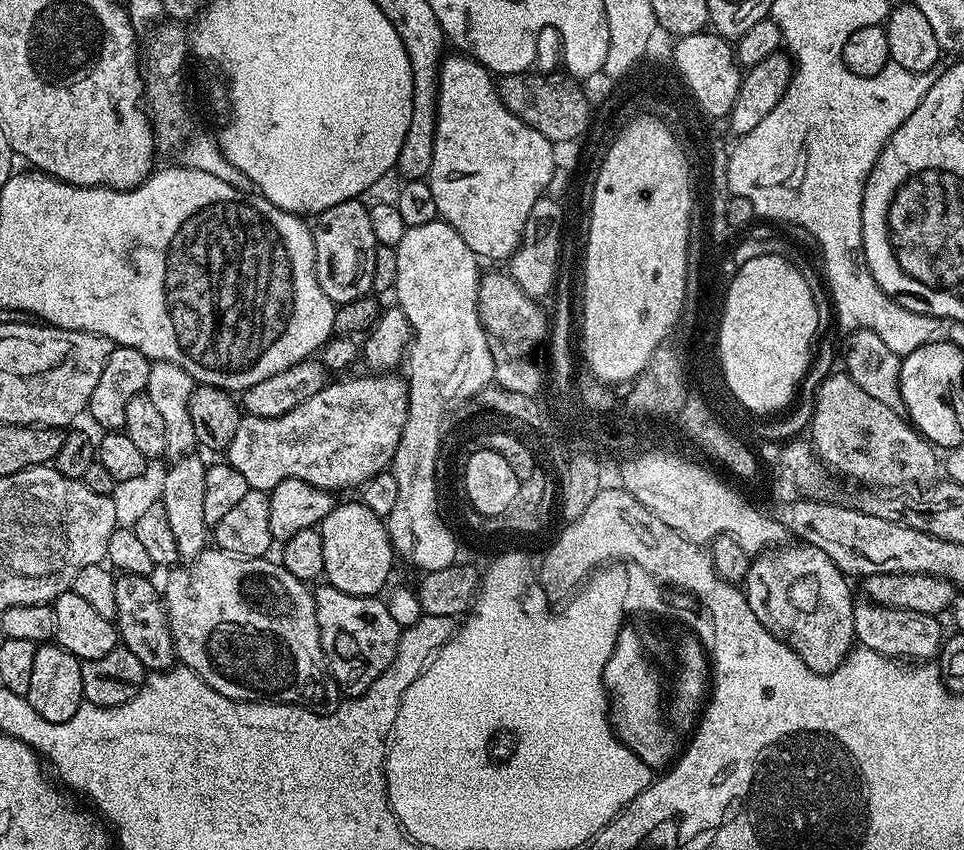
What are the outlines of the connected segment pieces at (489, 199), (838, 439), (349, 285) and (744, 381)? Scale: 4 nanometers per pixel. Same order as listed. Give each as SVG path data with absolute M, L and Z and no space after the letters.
M467 54L455 55L445 55L440 61L434 158L426 179L438 205L439 219L459 234L470 246L472 255L504 262L520 245L526 218L530 218L530 206L548 191L548 183L555 174L553 143L506 110L493 73Z
M843 370L833 371L817 390L810 443L827 467L860 484L873 484L876 490L900 490L903 484L923 485L937 479L937 449L901 413L890 410L880 398L870 398Z
M360 198L338 202L338 206L330 206L330 210L319 213L311 225L312 237L314 238L316 277L326 294L326 298L330 298L335 305L354 302L373 291L377 242L374 226L370 222L370 208L367 203L364 205L364 202Z
M752 254L735 269L728 291L732 298L726 305L724 320L724 369L726 378L723 387L732 391L732 396L748 412L768 412L780 414L793 403L797 397L801 381L812 363L814 341L821 331L818 310L815 309L814 297L806 279L791 260L784 254Z

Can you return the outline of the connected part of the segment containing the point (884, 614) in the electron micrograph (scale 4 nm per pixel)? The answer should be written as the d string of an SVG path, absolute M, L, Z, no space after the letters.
M871 602L863 603L857 603L854 610L854 630L859 647L869 648L901 662L928 662L939 653L942 635L941 621L937 617Z

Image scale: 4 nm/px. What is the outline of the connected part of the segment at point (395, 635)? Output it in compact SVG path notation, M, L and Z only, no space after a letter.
M327 582L320 586L314 595L324 657L343 695L348 698L361 696L386 671L390 662L394 662L402 629L394 622L383 599L346 594Z

